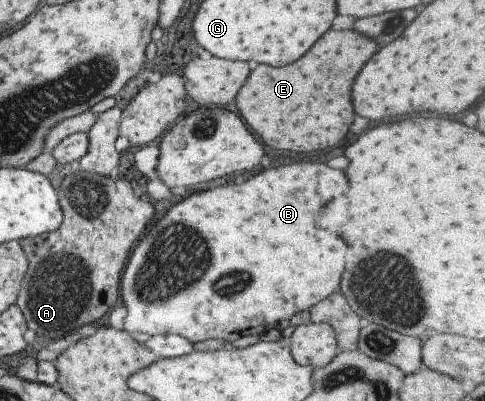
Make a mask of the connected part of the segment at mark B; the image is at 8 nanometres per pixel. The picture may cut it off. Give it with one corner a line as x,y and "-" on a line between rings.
296,161
296,163
286,163
286,165
278,165
266,171
260,171
256,175
252,175
248,181
240,183
240,185
230,185
230,187
214,187
205,191
192,192
190,197
178,201
176,205
172,205
158,221
156,225
150,225
146,235
134,245
130,259
125,261
126,267
120,279
120,299
126,307
126,317
123,318
123,329
129,334
146,333
146,335
182,335
186,339
190,339
190,343
196,341
204,341
204,339
224,339
224,331
226,333
258,333
262,325
274,327
278,321
282,319
290,319
294,313
304,311
308,307
312,307
314,303
322,301
324,297
328,297
330,293
338,291
338,283
340,283
340,275
344,271
344,257
346,257
346,245
342,243
342,239
338,239
334,233
322,231
318,227
314,227
312,219
316,215
316,211
320,207
324,207
334,195
342,193
348,189
348,181
342,175
342,171
338,169
330,169
324,163
318,161

